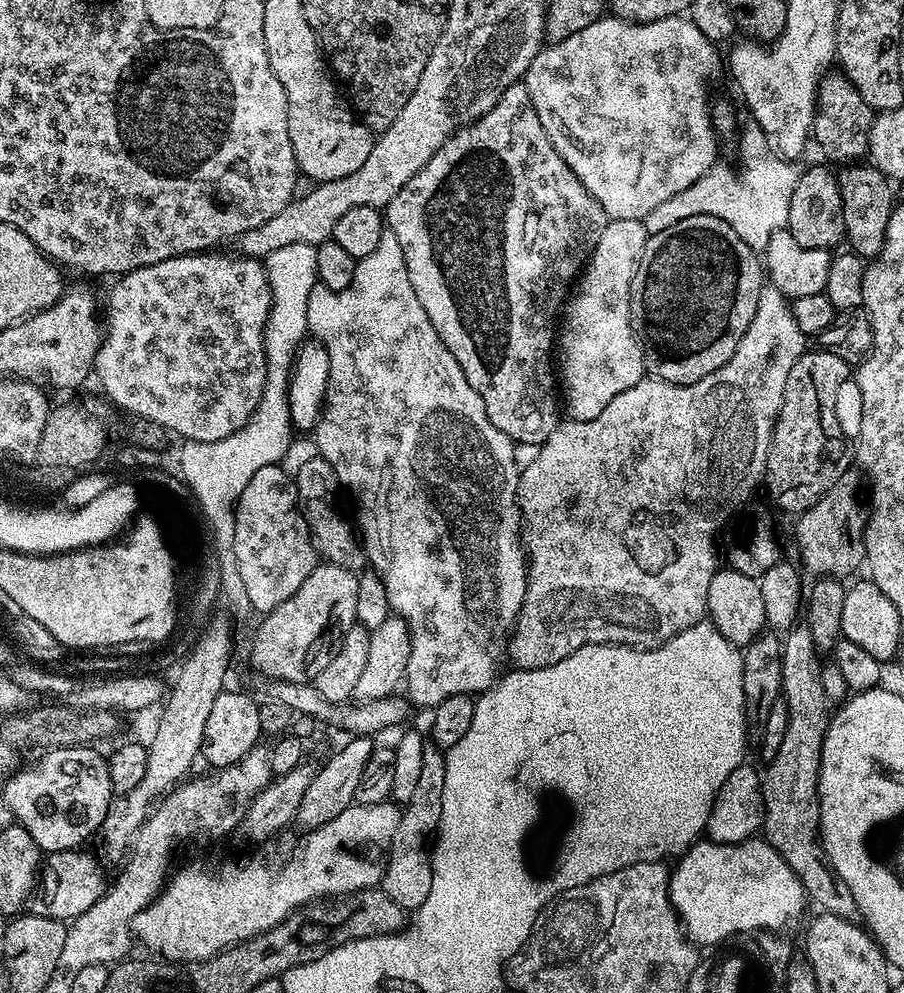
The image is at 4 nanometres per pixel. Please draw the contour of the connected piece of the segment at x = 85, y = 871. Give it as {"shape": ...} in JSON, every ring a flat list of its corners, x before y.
{"shape":[[84,850,49,852,43,857,38,872,38,891,30,908,35,915,71,922,86,914,86,910,90,910,90,906,94,906,94,902,98,902,105,891,104,872,99,862,87,856]]}

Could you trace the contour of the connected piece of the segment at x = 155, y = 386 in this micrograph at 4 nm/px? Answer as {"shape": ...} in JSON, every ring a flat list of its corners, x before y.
{"shape":[[189,254,186,256,171,256,169,260,163,260,157,264,151,264,145,268,136,268,133,272,125,272,119,277,120,280,112,288,112,293,108,296,108,320,106,316,106,323,102,328,102,339,100,341,100,348,96,351,96,363,94,365,95,379,100,379,100,384,104,387,104,392,126,412,133,412,136,418,141,421,152,421,159,424,169,433,177,432,180,436,185,436,185,441,195,442,197,444,205,444,206,442,218,442,222,438,226,438,237,428,242,428,244,424,252,417,252,411,258,406,258,402,262,398,262,390,266,382,266,370,268,369,268,358,264,350,264,330,268,326,268,318,272,311,272,287,268,284,268,274,265,265,256,258,239,258,240,260,231,260,228,256,208,256,212,254]]}

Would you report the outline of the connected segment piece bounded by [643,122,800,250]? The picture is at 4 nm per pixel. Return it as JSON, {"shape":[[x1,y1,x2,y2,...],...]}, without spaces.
{"shape":[[749,123,749,128,742,132,739,133,740,173,735,176,723,162,713,164,698,182,686,186,686,190,674,194,674,198,666,198,662,206,654,206,654,210,644,216,643,222,649,234,670,230,670,226,678,226,682,218,713,216,729,224,742,242,754,250,760,250,775,232,787,229,790,198,794,198,794,186,800,172,792,165,791,159,772,151,757,124]]}

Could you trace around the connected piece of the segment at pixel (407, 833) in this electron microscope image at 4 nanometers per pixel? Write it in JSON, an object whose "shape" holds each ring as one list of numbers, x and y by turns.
{"shape":[[435,746,425,747,422,754,422,775,414,789,410,802,403,805,398,830,388,850,388,860,384,864,384,893,405,910,415,910,426,902,432,881,432,854,434,837,440,831,442,818,442,790,446,782,445,753]]}

